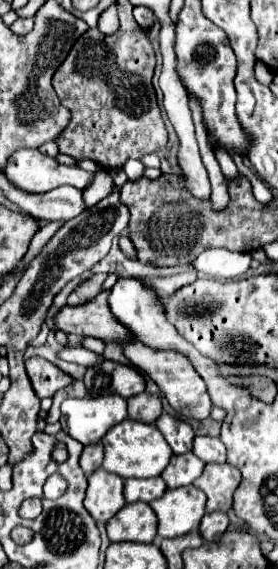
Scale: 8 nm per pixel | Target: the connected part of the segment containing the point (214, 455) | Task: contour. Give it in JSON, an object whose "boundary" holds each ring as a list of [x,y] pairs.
{"boundary":[[[195,437],[193,453],[203,463],[225,463],[225,445],[219,437]]]}

